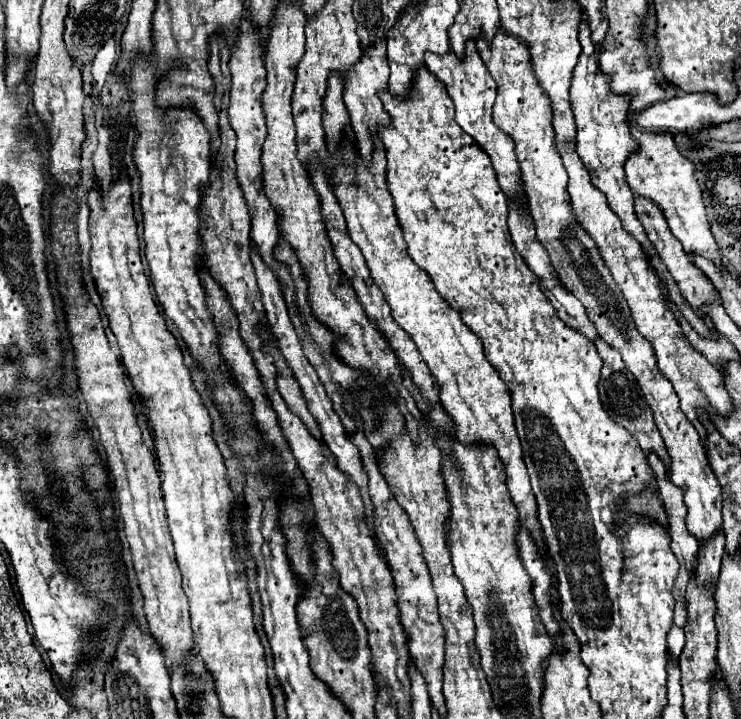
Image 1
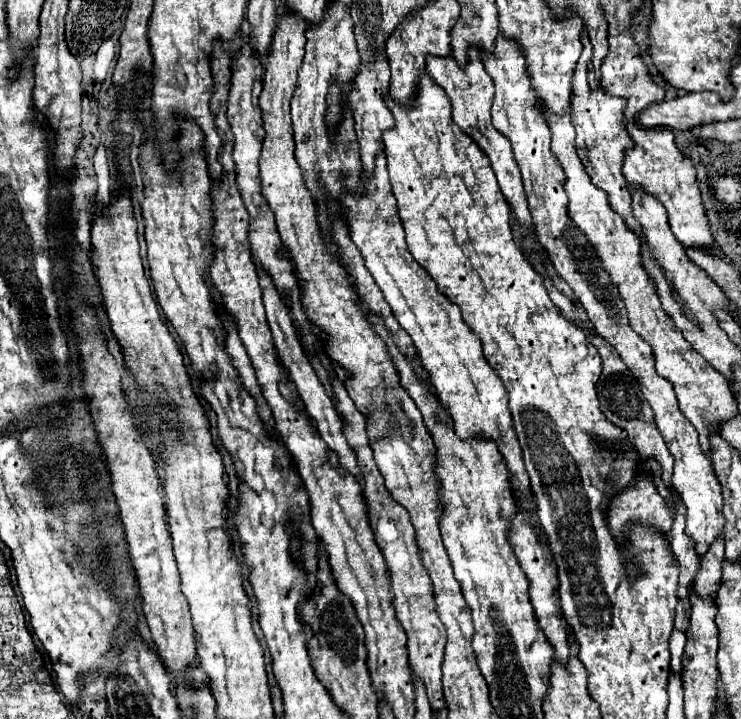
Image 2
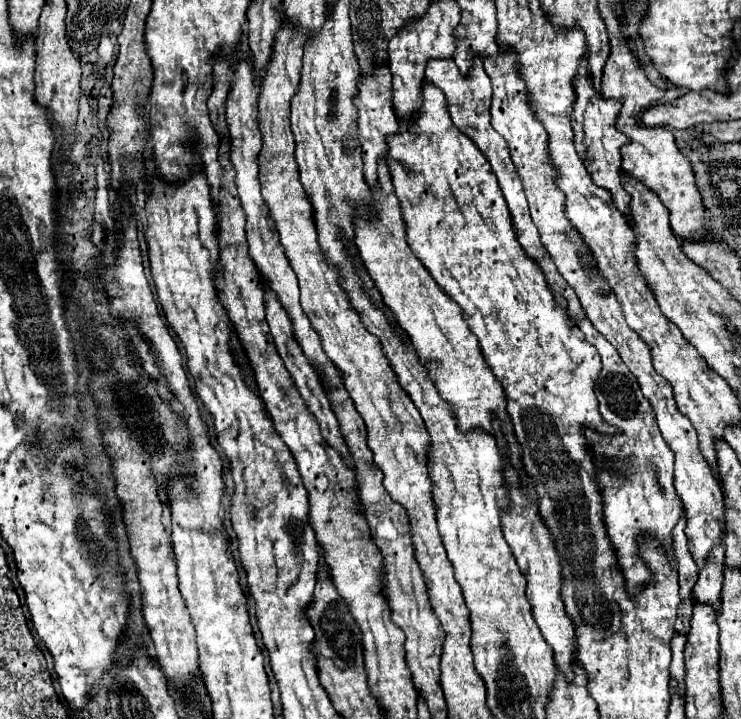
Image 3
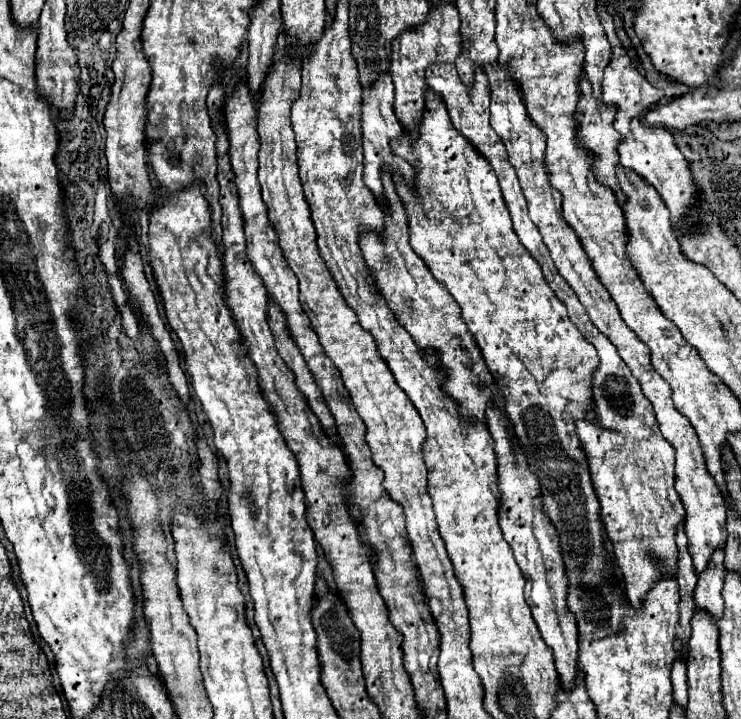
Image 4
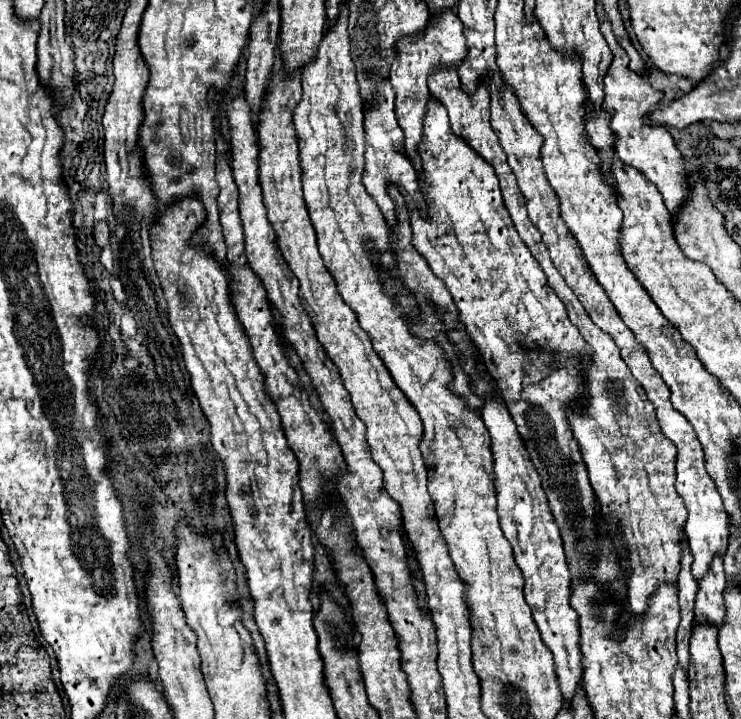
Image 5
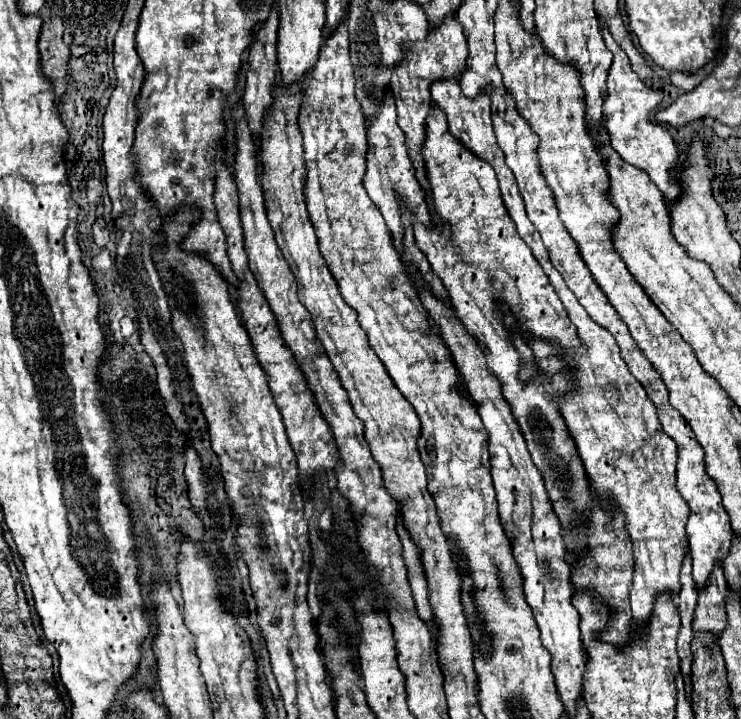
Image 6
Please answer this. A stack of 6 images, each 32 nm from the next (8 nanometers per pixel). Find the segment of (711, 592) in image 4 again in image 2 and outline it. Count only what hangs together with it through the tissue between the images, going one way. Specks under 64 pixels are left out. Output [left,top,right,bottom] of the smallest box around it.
[694,538,724,598]

